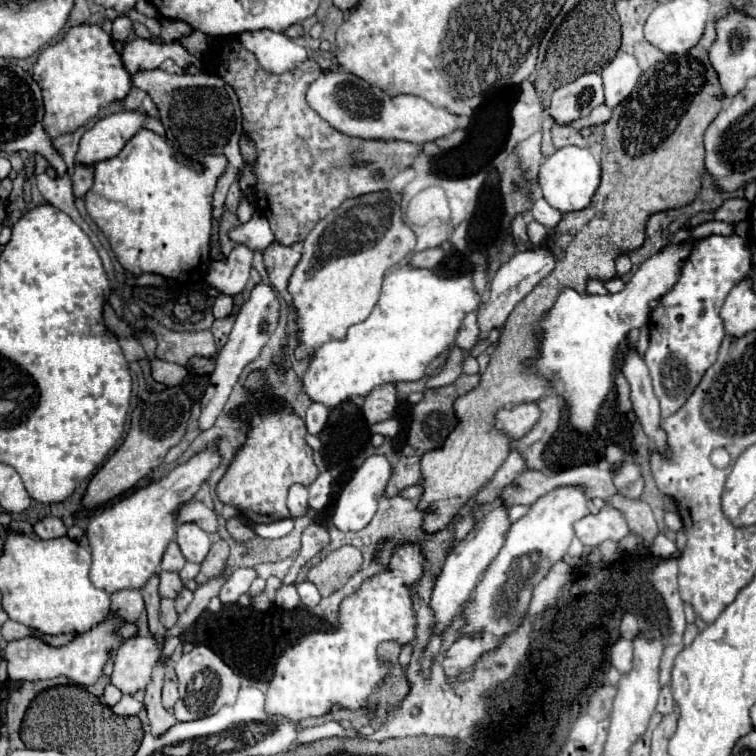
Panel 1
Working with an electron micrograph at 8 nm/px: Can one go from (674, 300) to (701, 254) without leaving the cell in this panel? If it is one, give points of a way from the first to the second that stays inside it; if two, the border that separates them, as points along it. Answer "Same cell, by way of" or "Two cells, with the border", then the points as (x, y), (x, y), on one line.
Same cell, by way of (674, 299), (699, 291), (708, 256)

